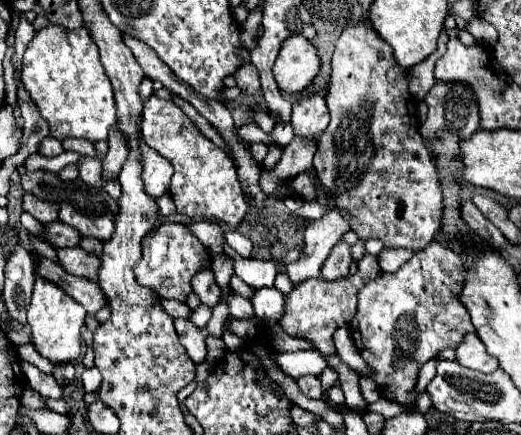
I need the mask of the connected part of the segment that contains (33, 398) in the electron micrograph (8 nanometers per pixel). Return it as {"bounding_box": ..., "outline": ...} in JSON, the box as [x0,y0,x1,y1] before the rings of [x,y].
{"bounding_box":[21,390,43,410],"outline":[[[25,390],[23,392],[23,398],[21,398],[21,404],[27,408],[27,410],[33,410],[33,408],[43,408],[43,396],[35,390]]]}

